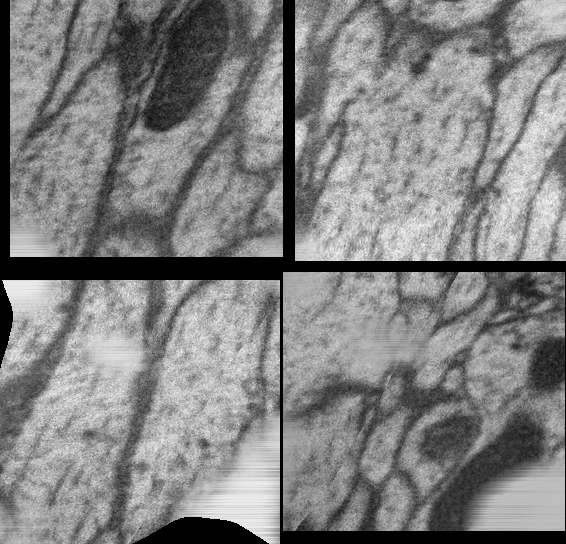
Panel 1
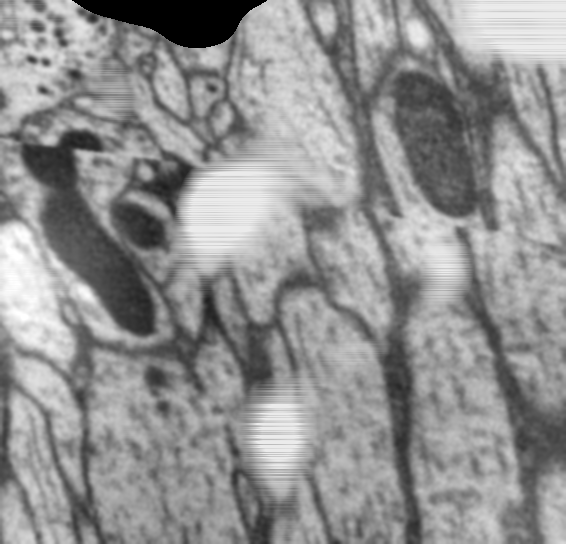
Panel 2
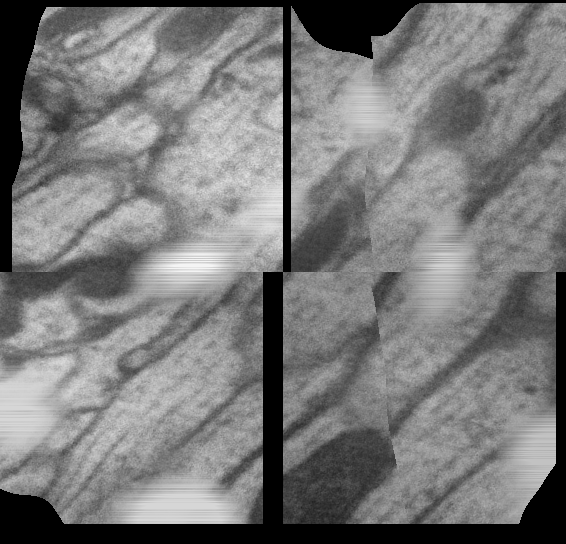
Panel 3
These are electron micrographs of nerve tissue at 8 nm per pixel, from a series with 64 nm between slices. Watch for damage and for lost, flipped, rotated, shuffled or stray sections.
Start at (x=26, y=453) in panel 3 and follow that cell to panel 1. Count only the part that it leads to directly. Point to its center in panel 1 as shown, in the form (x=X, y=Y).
(x=468, y=285)

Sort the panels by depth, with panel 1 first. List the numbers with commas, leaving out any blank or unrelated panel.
1, 2, 3

